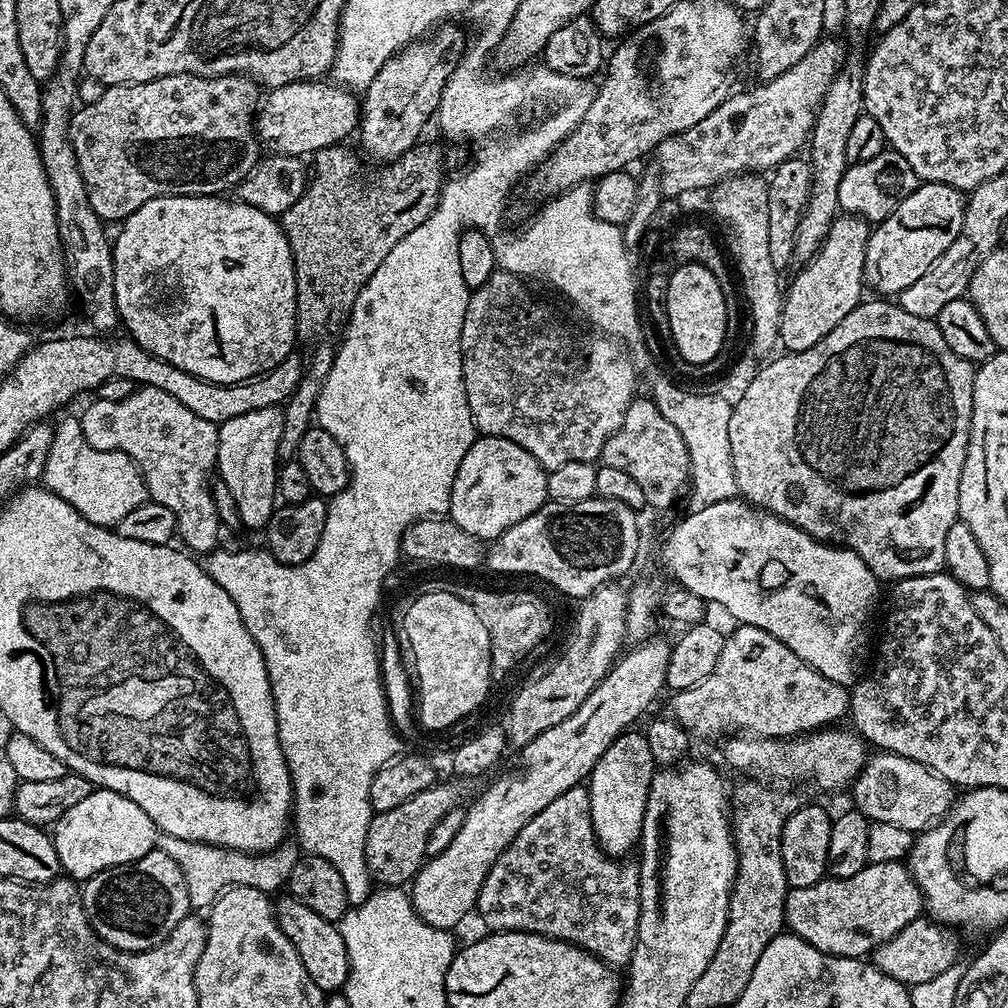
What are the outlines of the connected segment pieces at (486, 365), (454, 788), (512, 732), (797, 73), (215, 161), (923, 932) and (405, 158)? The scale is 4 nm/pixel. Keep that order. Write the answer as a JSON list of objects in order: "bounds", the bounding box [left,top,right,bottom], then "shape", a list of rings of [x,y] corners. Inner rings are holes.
[{"bounds":[460,270,638,470],"shape":[[[503,270],[494,271],[490,274],[484,285],[471,289],[464,305],[464,321],[462,322],[462,338],[460,339],[460,353],[462,354],[462,374],[466,386],[466,398],[470,406],[470,414],[477,429],[485,436],[497,436],[506,438],[522,450],[526,450],[546,470],[566,466],[566,462],[596,462],[600,460],[600,451],[606,446],[610,434],[622,426],[622,418],[626,410],[632,405],[636,392],[636,380],[638,381],[638,369],[632,363],[632,357],[626,351],[625,345],[612,337],[604,335],[599,330],[583,332],[572,324],[567,324],[554,309],[540,300],[535,300],[528,293],[528,288],[523,279],[512,272]]]},{"bounds":[366,782,460,886],"shape":[[[437,782],[422,790],[422,794],[406,798],[406,802],[394,806],[394,810],[375,813],[366,834],[366,866],[373,881],[380,886],[407,885],[428,856],[426,842],[434,826],[460,803],[458,785]]]},{"bounds":[506,583,628,750],"shape":[[[619,583],[603,584],[588,596],[583,597],[572,637],[564,648],[564,653],[556,660],[549,672],[541,674],[537,680],[524,684],[516,692],[512,705],[508,708],[506,721],[507,739],[513,749],[519,750],[529,744],[542,730],[550,730],[558,722],[570,718],[582,702],[604,681],[614,661],[621,653],[620,646],[626,642],[624,626],[628,613],[628,592],[620,589]]]},{"bounds":[654,38,846,198],"shape":[[[821,38],[797,64],[786,70],[786,74],[778,74],[778,78],[757,83],[757,88],[749,92],[733,91],[718,106],[718,110],[710,110],[710,114],[706,114],[698,126],[690,126],[690,130],[666,137],[654,149],[654,168],[660,175],[663,195],[680,198],[683,192],[711,189],[712,185],[727,176],[764,174],[777,168],[784,160],[795,157],[800,152],[799,148],[809,143],[820,104],[845,59],[846,51],[838,41]]]},{"bounds":[70,74,262,222],"shape":[[[174,74],[154,78],[150,82],[137,84],[114,84],[105,87],[102,98],[98,102],[90,102],[77,107],[72,113],[70,122],[70,142],[74,146],[74,154],[78,158],[78,170],[82,170],[82,182],[86,182],[86,194],[90,198],[90,206],[94,206],[94,214],[98,214],[105,222],[122,222],[134,210],[138,210],[148,200],[156,196],[214,196],[223,193],[223,188],[235,189],[246,174],[262,159],[262,145],[254,131],[254,108],[258,85],[249,76],[233,74],[231,76],[191,76],[190,74]]]},{"bounds":[870,918,961,986],"shape":[[[921,918],[902,926],[890,942],[882,942],[870,954],[870,962],[886,978],[894,978],[894,982],[905,986],[913,986],[927,982],[938,974],[945,973],[950,966],[954,966],[961,959],[960,944],[956,941],[957,933],[946,930],[945,925],[936,923],[931,918]]]},{"bounds":[277,142,446,462],"shape":[[[425,142],[417,143],[416,147],[413,148],[412,151],[402,154],[400,157],[398,157],[397,160],[392,160],[386,165],[377,167],[375,169],[376,173],[374,173],[373,176],[369,178],[369,180],[367,180],[367,178],[364,176],[360,176],[361,157],[357,155],[355,151],[353,151],[354,153],[352,153],[350,149],[344,148],[348,146],[341,146],[339,143],[335,143],[329,146],[328,148],[323,148],[322,151],[315,153],[314,156],[314,160],[316,160],[316,177],[314,177],[313,180],[311,177],[311,179],[307,181],[306,187],[304,189],[304,193],[298,198],[298,202],[294,202],[294,206],[290,206],[290,210],[286,210],[283,214],[282,227],[284,233],[286,234],[286,238],[290,242],[290,250],[292,251],[292,257],[294,258],[294,274],[296,275],[296,338],[297,341],[300,342],[303,342],[303,340],[305,340],[305,342],[308,343],[310,347],[312,347],[312,353],[310,353],[309,356],[306,356],[306,367],[304,369],[304,376],[298,382],[298,386],[296,387],[296,389],[292,391],[292,397],[289,398],[288,400],[285,400],[282,405],[282,409],[284,411],[284,416],[285,416],[285,426],[283,427],[282,438],[281,441],[278,442],[278,448],[277,448],[277,458],[278,461],[280,462],[287,462],[296,459],[296,447],[298,447],[299,444],[302,442],[302,434],[306,434],[306,430],[310,427],[313,427],[314,417],[316,414],[316,403],[318,402],[318,394],[322,390],[322,386],[324,385],[324,379],[326,378],[326,374],[330,372],[330,366],[332,365],[332,358],[334,355],[334,341],[337,339],[337,337],[341,335],[342,329],[345,327],[345,325],[347,325],[348,317],[352,315],[352,307],[354,306],[354,302],[358,298],[358,294],[364,288],[364,284],[374,274],[374,270],[378,270],[378,266],[382,266],[382,262],[386,258],[386,254],[390,254],[390,250],[394,250],[394,246],[398,246],[398,242],[402,242],[402,238],[406,238],[406,234],[410,234],[410,230],[414,230],[418,226],[422,226],[422,222],[426,222],[426,218],[430,218],[430,214],[436,208],[436,203],[440,201],[440,192],[444,189],[446,183],[446,175],[444,176],[444,152],[436,144],[424,144],[424,143]]]}]

